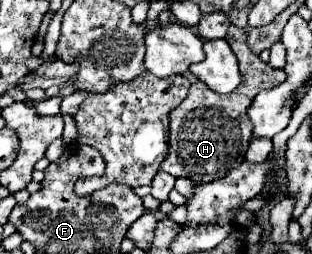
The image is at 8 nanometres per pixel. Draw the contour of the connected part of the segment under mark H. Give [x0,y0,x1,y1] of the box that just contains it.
[160,25,284,183]

